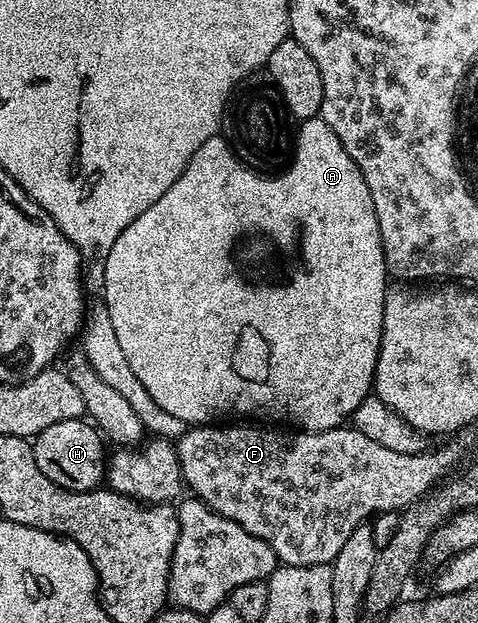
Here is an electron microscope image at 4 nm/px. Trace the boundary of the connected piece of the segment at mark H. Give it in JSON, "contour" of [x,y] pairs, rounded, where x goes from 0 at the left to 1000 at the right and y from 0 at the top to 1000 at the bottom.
{"contour":[[[176,671],[155,674],[121,674],[121,681],[105,681],[88,695],[77,697],[67,709],[71,738],[79,738],[79,751],[140,787],[199,787],[222,767],[220,705],[207,689],[190,676]]]}

